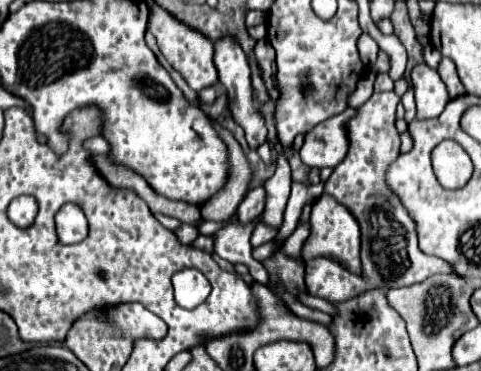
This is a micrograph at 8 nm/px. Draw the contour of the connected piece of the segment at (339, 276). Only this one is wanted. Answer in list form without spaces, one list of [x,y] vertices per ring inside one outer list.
[[[395,91],[373,93],[371,99],[357,109],[357,113],[347,121],[349,151],[347,157],[337,165],[331,177],[325,181],[325,193],[341,201],[343,207],[351,211],[361,227],[361,273],[353,275],[345,269],[337,269],[337,263],[317,257],[305,261],[305,289],[313,297],[321,297],[331,303],[343,303],[349,297],[359,297],[369,289],[389,291],[399,287],[397,283],[415,281],[421,283],[425,277],[435,273],[451,273],[445,261],[421,253],[417,247],[415,221],[409,217],[407,209],[399,197],[387,187],[385,175],[389,165],[399,157],[399,133],[395,129],[395,107],[399,97]]]

